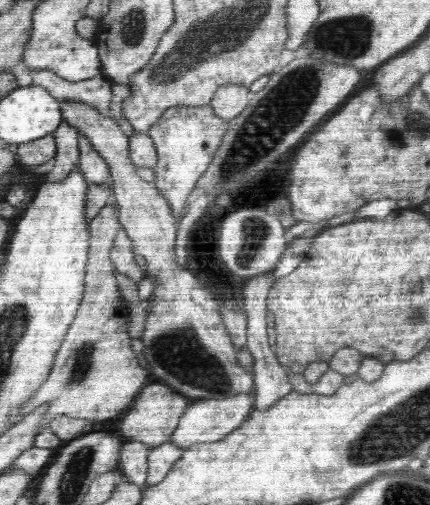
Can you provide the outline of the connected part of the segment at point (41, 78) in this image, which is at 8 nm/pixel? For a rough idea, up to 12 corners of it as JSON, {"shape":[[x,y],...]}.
{"shape":[[24,68],[54,98],[83,102],[110,117],[115,100],[104,76],[70,82]]}

